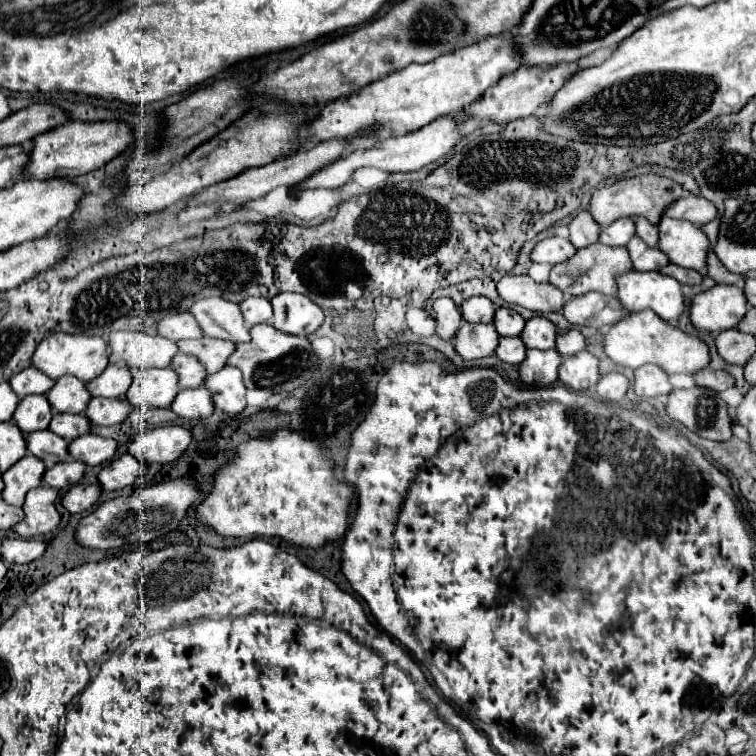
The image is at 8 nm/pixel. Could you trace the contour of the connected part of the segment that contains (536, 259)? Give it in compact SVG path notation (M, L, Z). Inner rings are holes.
M550 237L550 239L544 239L544 241L536 243L536 247L530 253L530 259L532 259L532 263L556 265L556 263L562 263L562 261L570 259L574 255L572 249L574 249L574 245L568 239Z

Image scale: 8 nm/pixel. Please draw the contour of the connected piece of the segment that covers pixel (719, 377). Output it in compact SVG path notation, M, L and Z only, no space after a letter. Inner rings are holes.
M708 367L694 373L694 383L700 387L706 387L706 389L712 389L712 391L724 391L724 389L734 387L734 379L728 373L712 371Z

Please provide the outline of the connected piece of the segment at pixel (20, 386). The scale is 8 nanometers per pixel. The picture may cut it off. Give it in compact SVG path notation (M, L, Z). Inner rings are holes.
M28 367L24 371L20 371L16 377L10 379L10 387L12 391L22 399L26 395L42 395L46 393L50 387L54 385L52 379L44 377L44 373L40 373L34 367Z

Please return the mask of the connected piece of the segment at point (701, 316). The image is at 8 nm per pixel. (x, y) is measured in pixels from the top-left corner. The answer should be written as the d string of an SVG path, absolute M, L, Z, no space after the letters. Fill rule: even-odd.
M714 285L692 297L688 319L698 331L718 335L720 331L736 327L746 311L748 303L742 289L734 285Z

